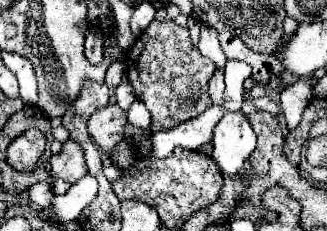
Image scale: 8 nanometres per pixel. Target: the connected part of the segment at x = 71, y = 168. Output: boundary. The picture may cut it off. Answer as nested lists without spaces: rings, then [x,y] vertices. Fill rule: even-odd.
[[[71,139],[63,145],[61,153],[51,155],[49,163],[51,163],[51,175],[59,177],[59,179],[63,179],[71,185],[87,175],[87,165],[85,165],[85,159],[83,159],[83,151]]]

